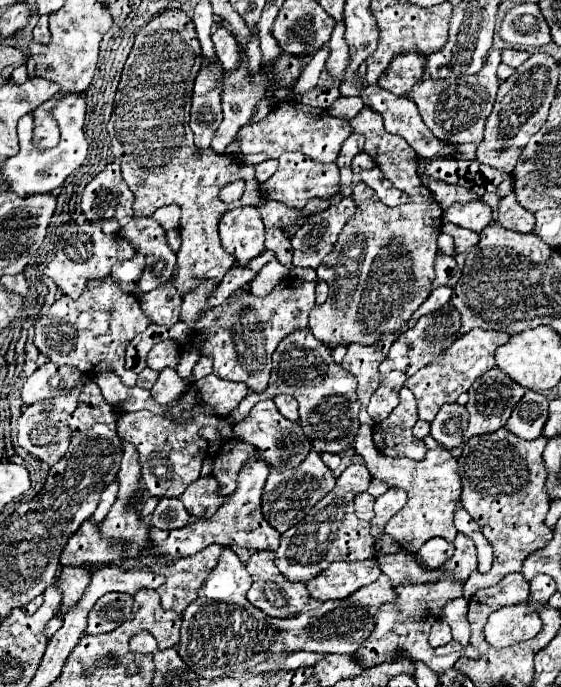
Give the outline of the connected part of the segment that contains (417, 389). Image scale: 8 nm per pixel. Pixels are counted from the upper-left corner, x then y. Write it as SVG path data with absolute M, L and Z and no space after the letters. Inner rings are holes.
M473 329L467 335L461 335L449 349L445 349L441 355L437 355L427 367L419 369L411 379L407 379L407 387L413 391L419 407L419 419L433 421L441 405L455 403L457 397L473 385L475 379L479 379L485 371L495 367L495 349L505 345L511 339L511 335L503 331L485 331L485 329Z

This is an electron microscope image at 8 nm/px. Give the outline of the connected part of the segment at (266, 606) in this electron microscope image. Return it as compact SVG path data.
M255 551L249 557L249 561L245 563L245 567L247 567L247 571L249 571L251 579L253 579L253 585L247 591L247 599L249 599L251 605L261 609L263 613L267 613L271 617L293 617L309 601L307 587L303 583L291 583L281 575L281 571L275 565L275 553L271 553L271 551Z

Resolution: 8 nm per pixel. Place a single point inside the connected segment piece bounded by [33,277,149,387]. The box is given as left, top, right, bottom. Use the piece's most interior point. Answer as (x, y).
(95, 329)

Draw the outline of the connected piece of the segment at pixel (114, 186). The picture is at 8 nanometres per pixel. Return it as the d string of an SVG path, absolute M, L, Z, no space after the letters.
M109 163L99 175L87 183L81 195L81 211L87 221L107 221L117 219L119 225L127 225L133 217L133 195L123 183L119 163Z

